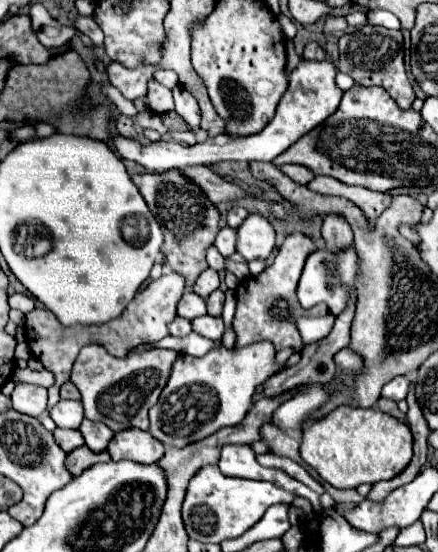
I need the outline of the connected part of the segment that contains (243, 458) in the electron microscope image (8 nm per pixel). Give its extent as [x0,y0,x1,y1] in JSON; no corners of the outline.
[219,444,323,514]

